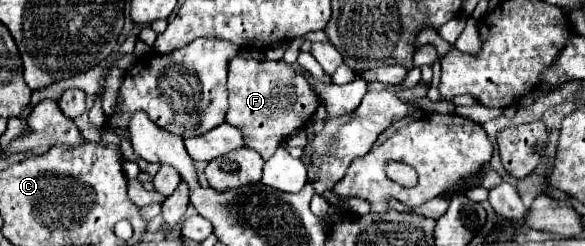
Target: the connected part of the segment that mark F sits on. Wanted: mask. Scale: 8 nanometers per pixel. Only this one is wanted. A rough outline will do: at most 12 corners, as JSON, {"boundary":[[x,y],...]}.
{"boundary":[[283,61],[229,63],[227,123],[269,159],[317,99]]}

